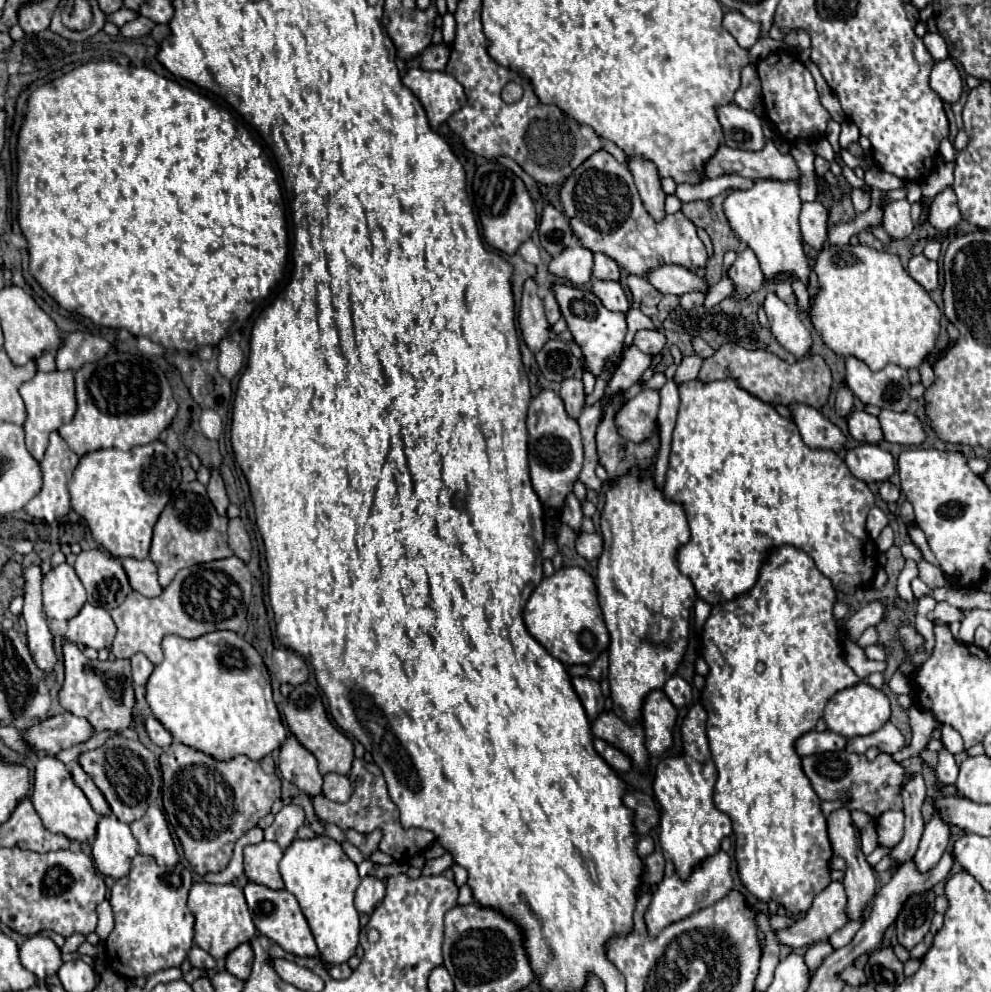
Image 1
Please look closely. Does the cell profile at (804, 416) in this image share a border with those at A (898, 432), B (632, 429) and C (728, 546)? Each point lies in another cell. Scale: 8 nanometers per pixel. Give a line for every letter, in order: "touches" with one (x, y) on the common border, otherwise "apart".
A: apart
B: apart
C: touches (807, 444)

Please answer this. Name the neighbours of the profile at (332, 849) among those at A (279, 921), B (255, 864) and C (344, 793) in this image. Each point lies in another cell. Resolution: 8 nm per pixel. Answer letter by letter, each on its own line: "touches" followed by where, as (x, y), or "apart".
A: touches (305, 918)
B: touches (278, 869)
C: apart

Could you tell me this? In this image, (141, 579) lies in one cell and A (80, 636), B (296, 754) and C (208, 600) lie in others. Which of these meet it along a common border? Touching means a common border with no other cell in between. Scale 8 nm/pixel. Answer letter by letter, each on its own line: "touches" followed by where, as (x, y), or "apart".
A: apart
B: apart
C: touches (147, 596)

